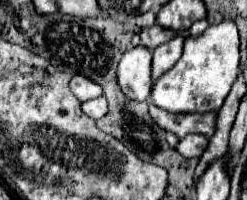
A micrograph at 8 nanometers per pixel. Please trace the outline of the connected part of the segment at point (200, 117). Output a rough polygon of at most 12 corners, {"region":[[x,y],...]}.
{"region":[[150,104],[150,118],[178,138],[212,138],[216,112],[174,114]]}

